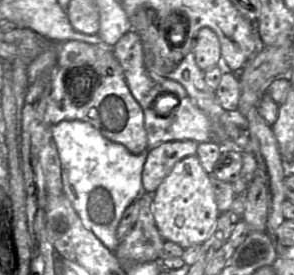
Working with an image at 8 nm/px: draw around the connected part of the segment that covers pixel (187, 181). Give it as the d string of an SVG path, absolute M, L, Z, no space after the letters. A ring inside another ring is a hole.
M197 155L188 156L175 164L153 193L152 212L164 241L172 241L186 249L193 245L202 245L208 239L220 213L211 175L204 170Z

